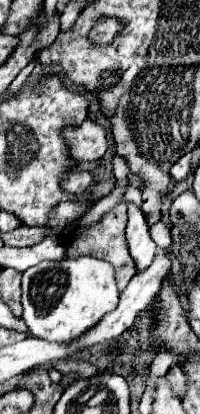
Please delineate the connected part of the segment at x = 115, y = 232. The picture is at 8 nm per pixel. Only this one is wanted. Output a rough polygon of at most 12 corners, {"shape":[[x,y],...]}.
{"shape":[[126,202],[66,244],[66,258],[114,266],[119,292],[136,274],[124,238]]}

